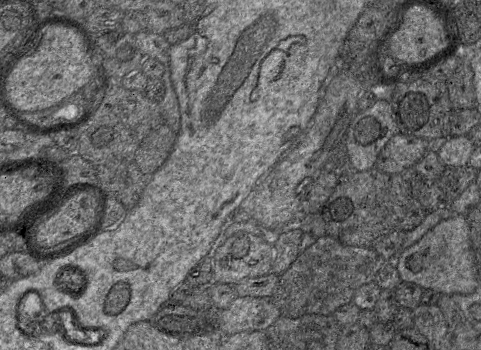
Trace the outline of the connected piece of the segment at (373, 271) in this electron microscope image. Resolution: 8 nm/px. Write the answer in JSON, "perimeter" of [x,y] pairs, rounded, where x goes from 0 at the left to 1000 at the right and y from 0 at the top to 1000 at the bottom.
{"perimeter":[[[676,671],[659,680],[580,786],[563,857],[588,903],[617,909],[632,897],[690,900],[703,880],[732,860],[748,817],[778,803],[800,751],[773,706],[717,703]]]}

